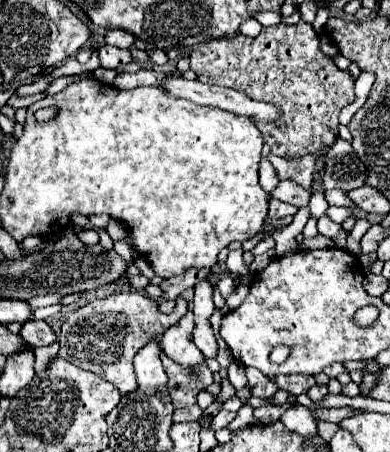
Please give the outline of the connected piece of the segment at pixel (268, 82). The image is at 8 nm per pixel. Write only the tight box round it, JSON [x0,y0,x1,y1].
[190,21,356,159]

